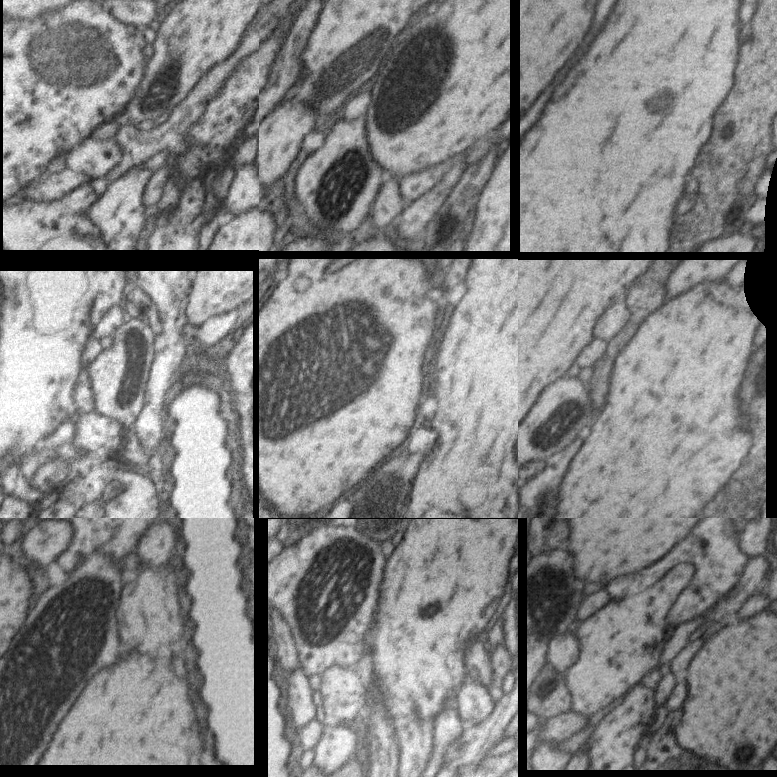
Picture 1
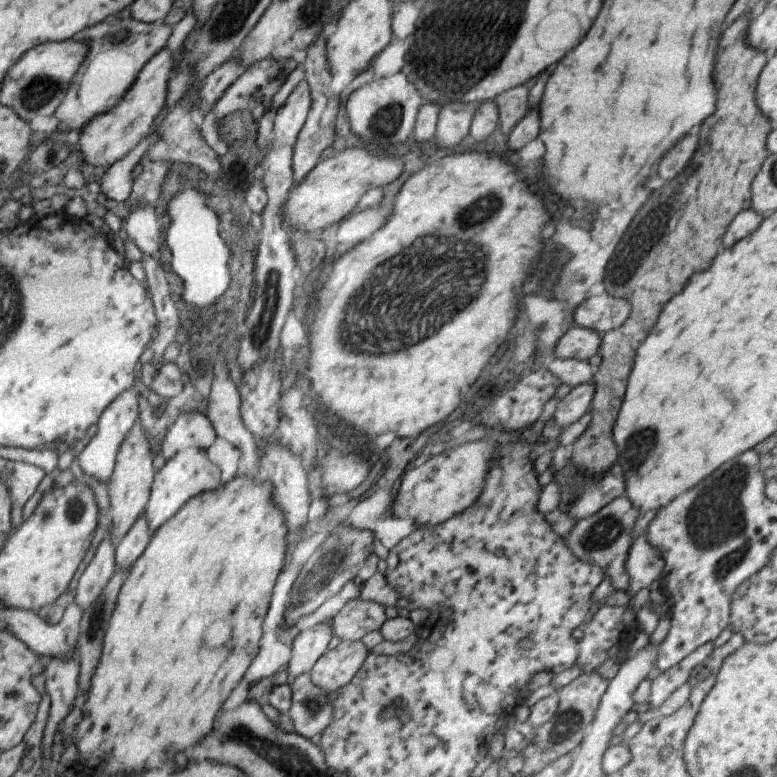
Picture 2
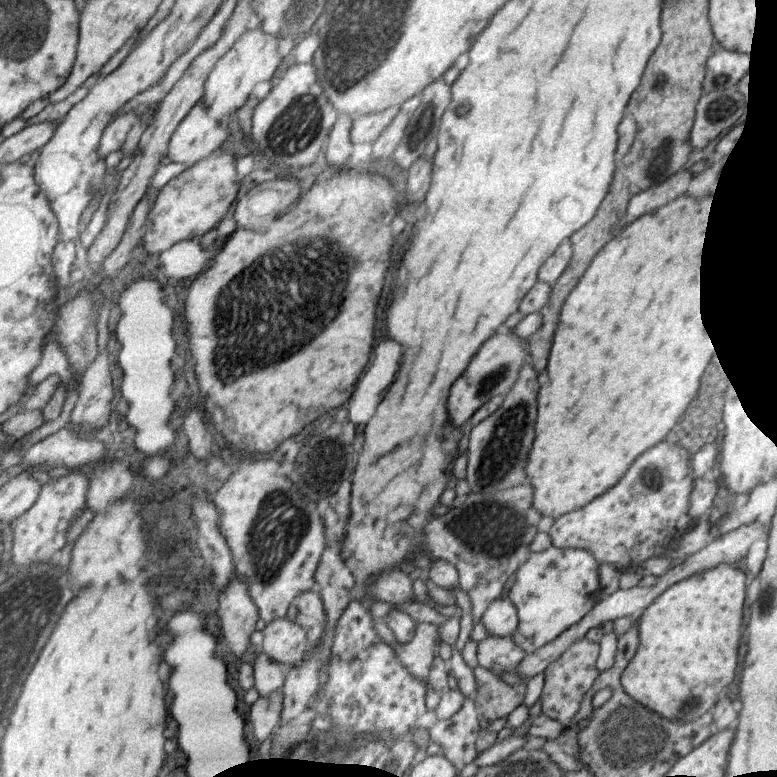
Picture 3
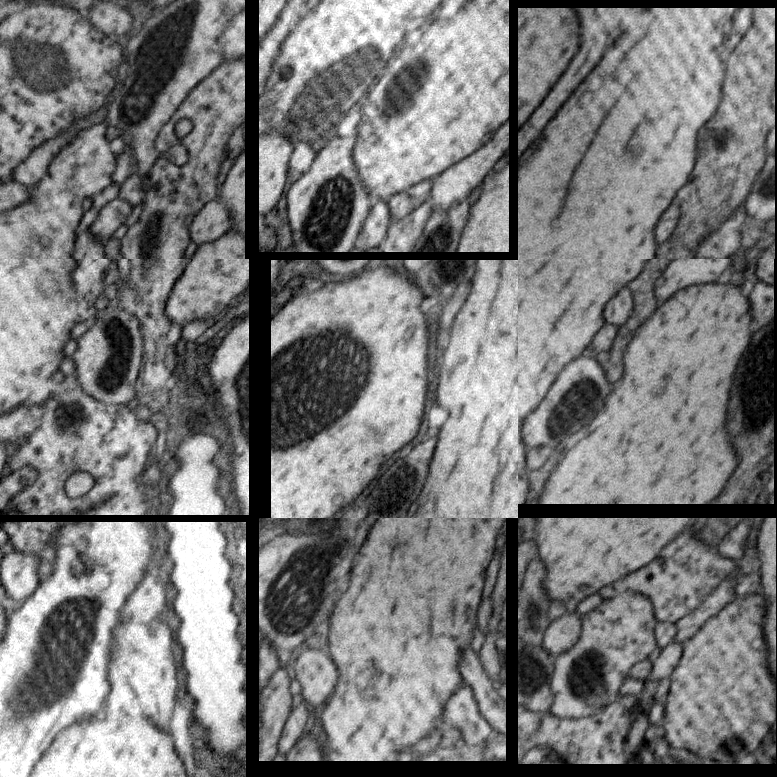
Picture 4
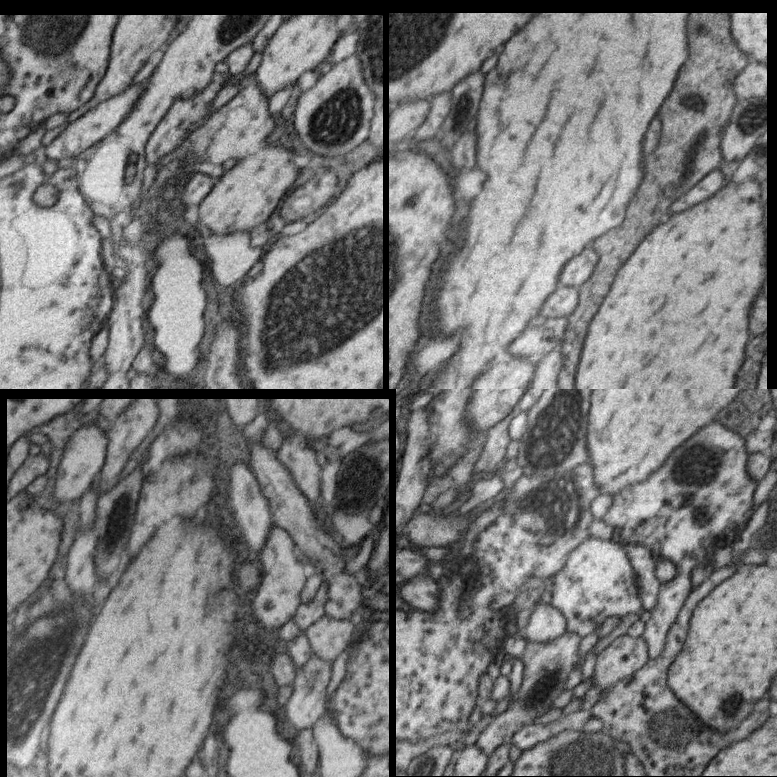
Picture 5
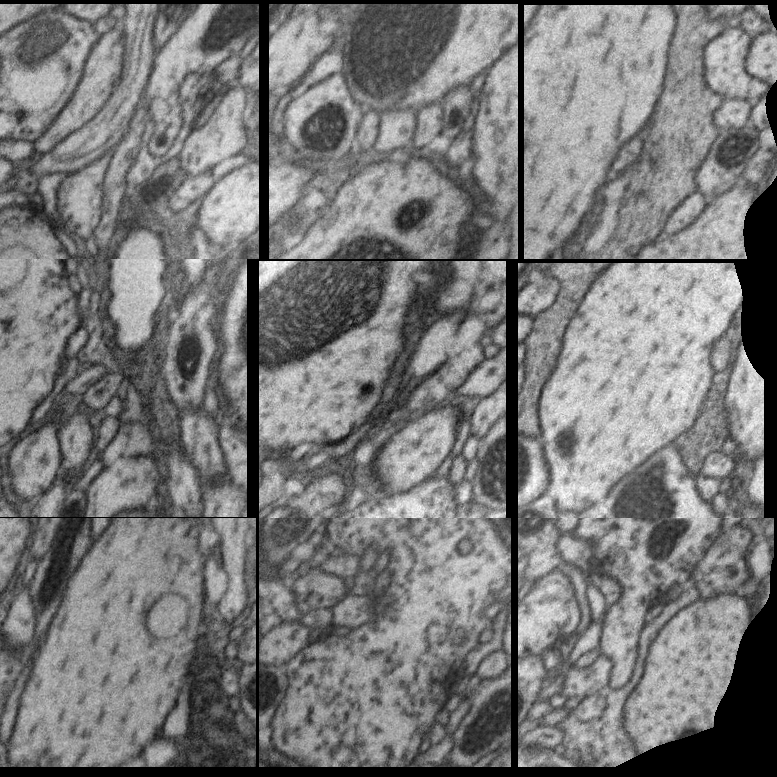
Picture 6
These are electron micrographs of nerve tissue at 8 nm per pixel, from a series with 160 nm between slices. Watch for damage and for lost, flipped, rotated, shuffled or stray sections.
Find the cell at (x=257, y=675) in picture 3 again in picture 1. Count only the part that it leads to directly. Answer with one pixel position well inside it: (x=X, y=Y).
(x=337, y=744)

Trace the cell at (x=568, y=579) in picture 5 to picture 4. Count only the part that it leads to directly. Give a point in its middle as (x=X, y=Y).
(x=615, y=636)

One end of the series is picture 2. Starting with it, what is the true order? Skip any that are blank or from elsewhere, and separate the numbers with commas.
2, 6, 5, 3, 1, 4

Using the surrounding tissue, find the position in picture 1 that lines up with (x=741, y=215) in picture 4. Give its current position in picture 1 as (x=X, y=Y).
(x=745, y=201)

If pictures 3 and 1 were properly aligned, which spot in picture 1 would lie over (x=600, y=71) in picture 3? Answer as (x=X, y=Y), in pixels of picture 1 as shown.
(x=670, y=122)

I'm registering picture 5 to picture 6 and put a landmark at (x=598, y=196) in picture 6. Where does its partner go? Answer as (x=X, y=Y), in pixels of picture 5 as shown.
(x=617, y=164)

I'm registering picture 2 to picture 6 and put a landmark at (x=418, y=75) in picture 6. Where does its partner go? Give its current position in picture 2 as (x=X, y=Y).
(x=472, y=88)

